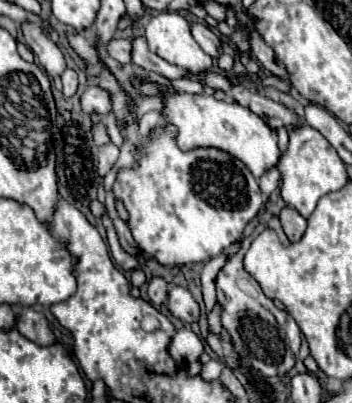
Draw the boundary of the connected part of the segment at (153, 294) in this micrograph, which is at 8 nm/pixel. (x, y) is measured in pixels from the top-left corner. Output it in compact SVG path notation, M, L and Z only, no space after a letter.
M154 277L150 283L148 283L148 297L154 305L160 305L168 299L168 283L162 279L162 277Z

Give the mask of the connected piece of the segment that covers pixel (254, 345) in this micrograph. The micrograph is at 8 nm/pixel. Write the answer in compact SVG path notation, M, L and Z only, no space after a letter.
M272 217L268 223L256 227L252 237L240 245L238 253L234 253L230 257L230 261L218 273L216 299L224 307L222 325L226 325L226 331L230 333L230 337L234 341L234 353L238 353L238 357L246 357L246 361L250 361L250 365L254 365L254 369L258 369L264 377L276 377L276 375L284 375L286 371L290 371L294 367L294 361L296 361L296 355L298 355L298 349L302 343L302 335L300 335L300 327L296 325L296 321L286 311L276 309L272 299L268 299L262 293L262 287L258 285L258 281L254 281L242 265L242 257L248 251L250 241L264 227L274 229L278 233L280 241L288 243L288 237L284 235L278 217Z

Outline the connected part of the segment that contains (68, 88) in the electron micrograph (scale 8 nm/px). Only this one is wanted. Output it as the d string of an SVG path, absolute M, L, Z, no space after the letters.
M66 69L62 73L62 85L64 85L62 91L64 91L66 97L72 97L76 93L76 89L78 89L78 75L76 75L74 69Z

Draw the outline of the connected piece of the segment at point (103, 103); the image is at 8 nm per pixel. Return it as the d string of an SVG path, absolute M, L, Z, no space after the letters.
M86 87L86 91L80 95L80 105L86 115L100 113L106 117L110 113L110 97L106 97L106 93L102 93L98 87Z

